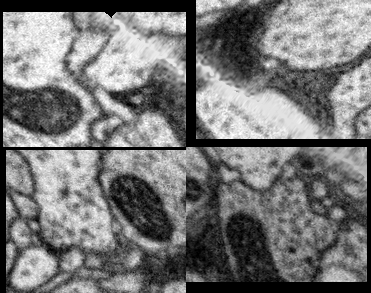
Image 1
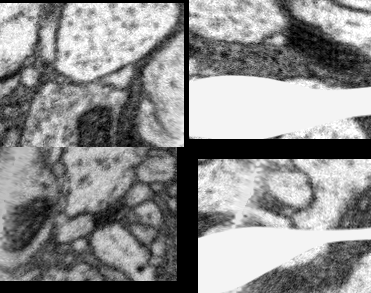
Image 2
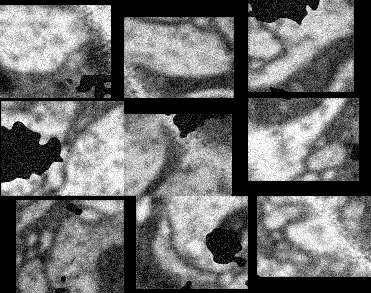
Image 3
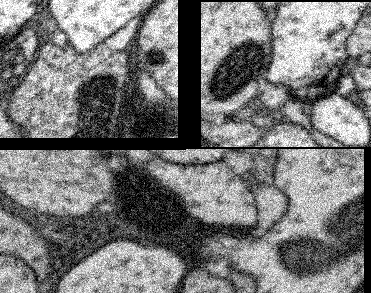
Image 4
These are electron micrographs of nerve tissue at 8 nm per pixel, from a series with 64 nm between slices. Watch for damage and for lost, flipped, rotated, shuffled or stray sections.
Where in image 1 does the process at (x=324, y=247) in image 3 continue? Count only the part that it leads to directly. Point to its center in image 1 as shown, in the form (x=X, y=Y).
(x=35, y=267)

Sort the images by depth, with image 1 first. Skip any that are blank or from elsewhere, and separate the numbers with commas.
1, 4, 2, 3

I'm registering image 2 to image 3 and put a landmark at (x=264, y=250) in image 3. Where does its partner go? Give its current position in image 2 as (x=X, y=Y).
(x=59, y=261)

